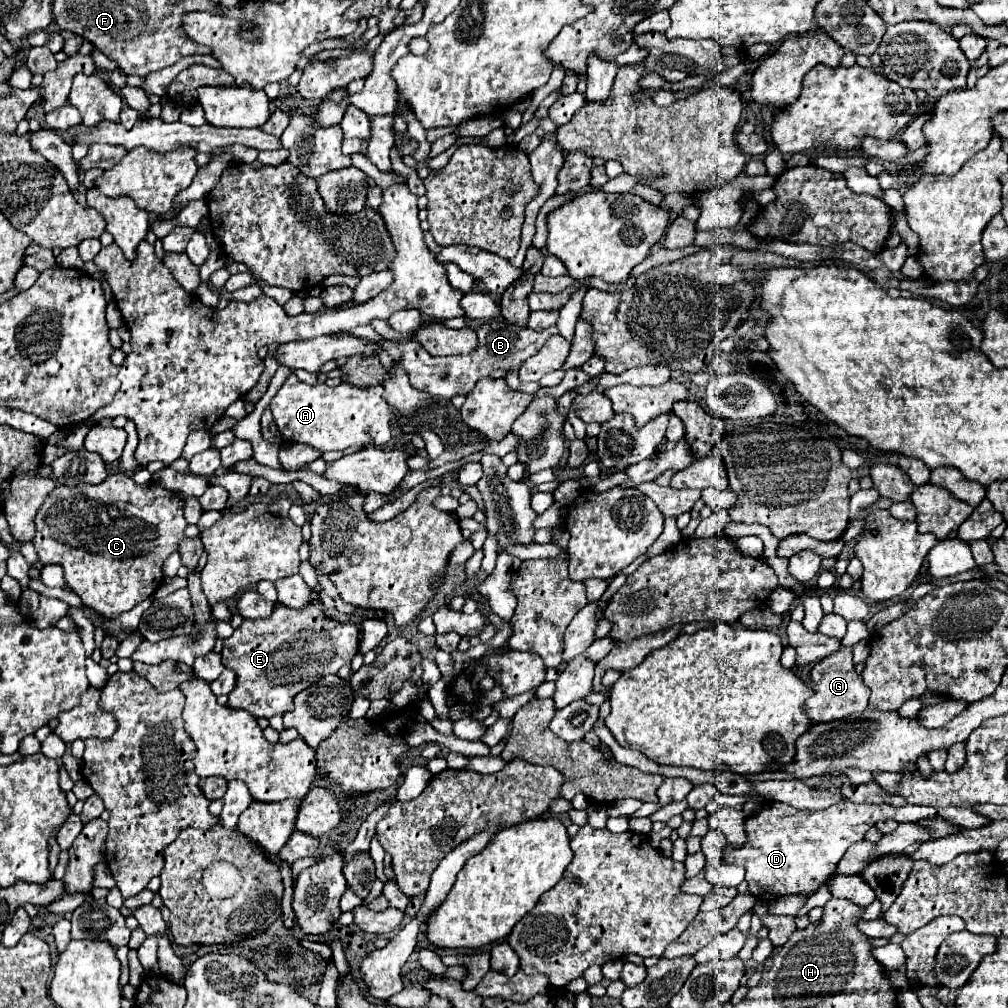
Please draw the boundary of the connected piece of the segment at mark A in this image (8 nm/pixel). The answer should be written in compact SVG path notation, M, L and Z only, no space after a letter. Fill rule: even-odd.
M291 374L271 400L271 412L285 442L307 444L321 452L345 450L353 444L379 448L391 440L391 416L381 384L369 388L347 382L335 388L329 388L325 383L309 386Z

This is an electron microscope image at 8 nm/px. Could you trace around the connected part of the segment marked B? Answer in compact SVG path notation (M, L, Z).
M491 320L491 322L483 322L477 330L477 338L479 338L479 346L475 352L471 354L463 354L463 356L431 356L427 354L427 350L423 350L421 344L417 344L415 340L411 342L399 342L399 348L403 352L403 360L401 366L409 372L409 380L411 386L423 392L429 392L431 396L439 396L439 398L453 398L455 394L469 394L473 390L473 386L477 384L477 380L481 380L483 376L489 376L491 370L511 370L511 368L519 368L527 358L535 356L543 344L547 342L547 338L551 338L551 334L559 334L557 326L551 326L547 330L531 330L531 328L519 328L519 326L511 326L503 320Z

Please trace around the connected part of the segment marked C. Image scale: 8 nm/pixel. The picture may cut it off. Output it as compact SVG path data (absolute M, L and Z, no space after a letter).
M125 472L109 474L109 476L105 478L105 482L97 484L97 486L93 486L93 484L79 484L79 486L73 486L73 488L69 488L69 486L57 486L57 488L45 498L45 502L41 504L41 508L39 508L37 516L35 516L37 534L35 534L35 538L33 538L33 546L35 546L35 550L37 550L37 554L39 554L39 560L41 560L43 564L59 564L59 566L63 566L67 586L69 586L75 594L79 594L79 596L83 598L83 602L85 602L89 608L93 608L95 612L105 614L105 616L109 616L109 618L117 618L119 614L131 610L133 606L137 606L139 602L143 602L145 598L149 598L149 596L161 586L161 582L163 582L161 566L163 566L163 562L167 560L167 556L177 550L177 542L183 538L183 530L185 530L185 526L187 526L187 520L183 518L183 506L185 506L185 502L183 502L183 498L181 498L179 494L175 494L175 492L171 492L171 490L167 492L167 488L159 486L157 482L149 482L149 484L145 484L145 486L139 486L139 484L135 484L133 478L131 478L129 474L125 474Z

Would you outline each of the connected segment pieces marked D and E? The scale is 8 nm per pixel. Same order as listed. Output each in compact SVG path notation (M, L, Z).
M845 800L827 810L811 812L811 810L795 810L793 806L779 802L763 802L759 814L749 816L745 822L747 844L735 850L731 846L725 846L723 858L729 864L739 864L747 870L745 880L749 884L749 892L755 896L755 886L761 886L759 898L763 902L787 894L811 896L837 868L847 848L855 842L861 842L865 832L879 820L917 822L921 818L933 818L933 816L941 816L947 822L953 822L963 828L981 828L991 824L989 818L987 822L979 822L979 814L955 806L947 806L941 810L941 808L909 804L901 807L887 806L887 804L883 806L855 804L851 800Z
M313 592L313 602L301 610L277 604L267 620L245 620L241 628L225 640L223 664L237 674L237 686L229 694L229 706L247 710L255 718L285 714L293 698L327 674L337 674L359 652L359 628L325 618L321 598Z

